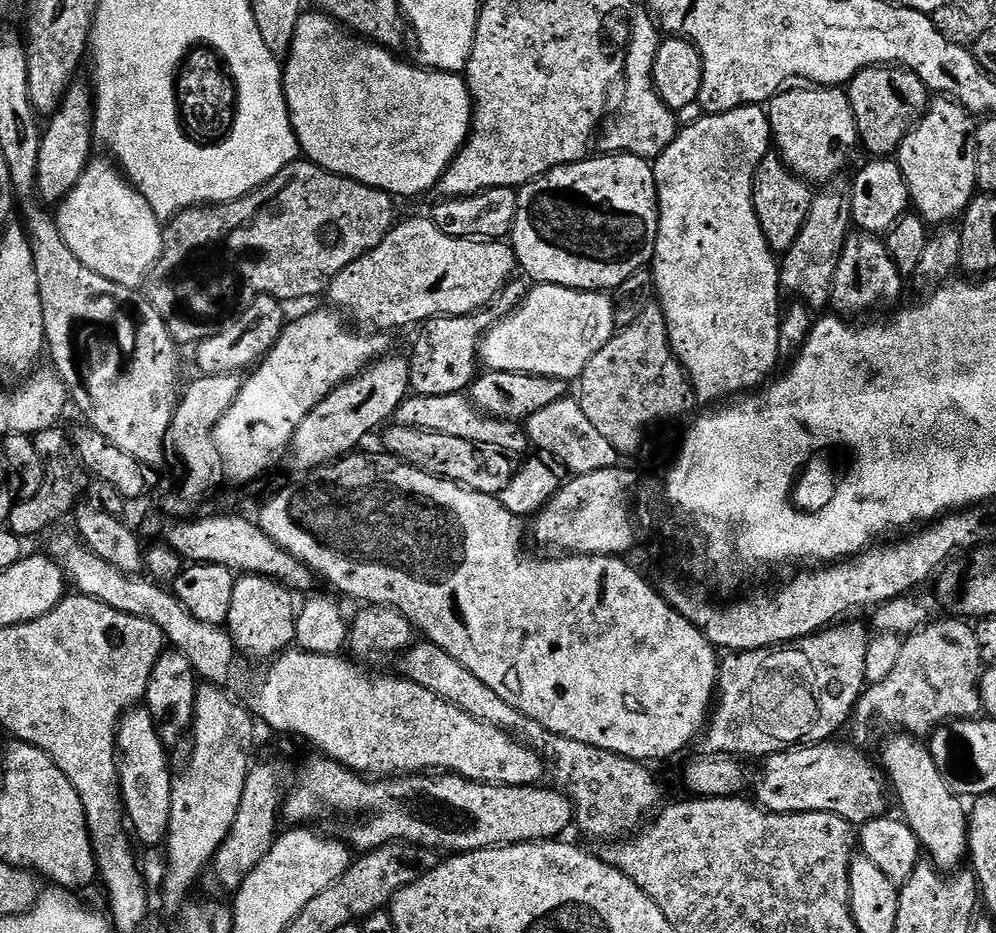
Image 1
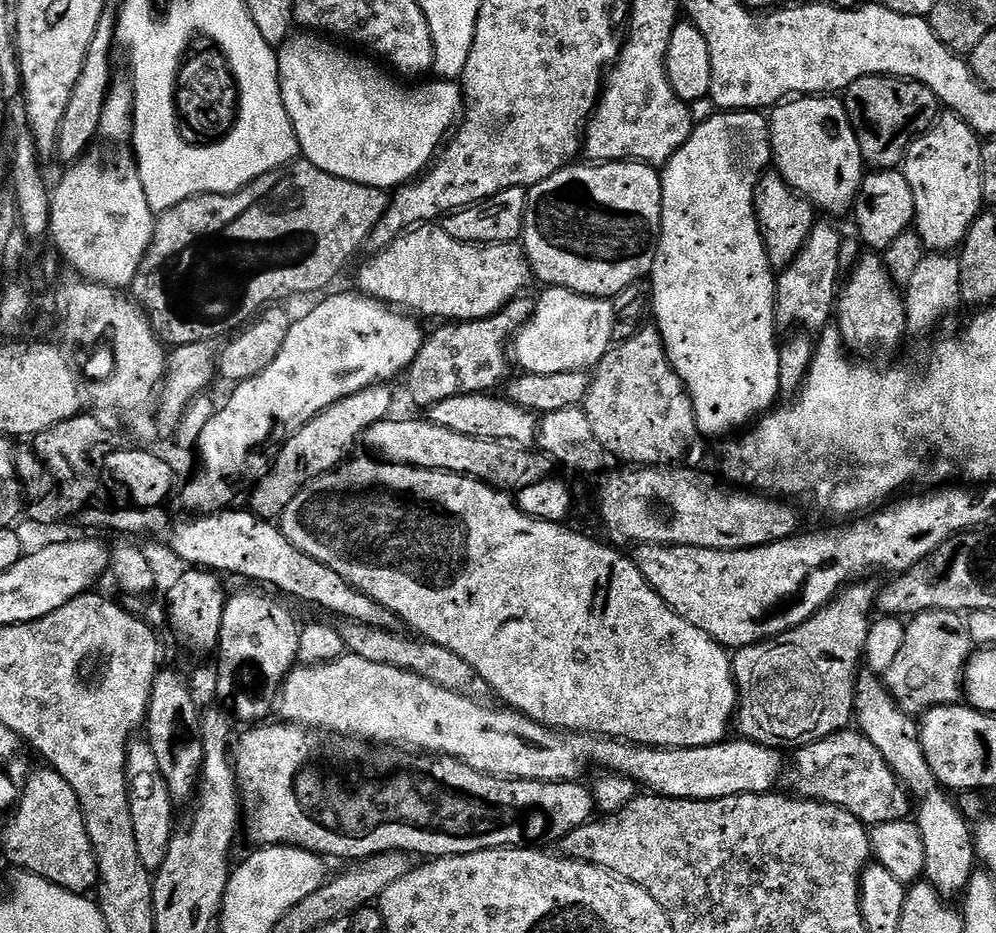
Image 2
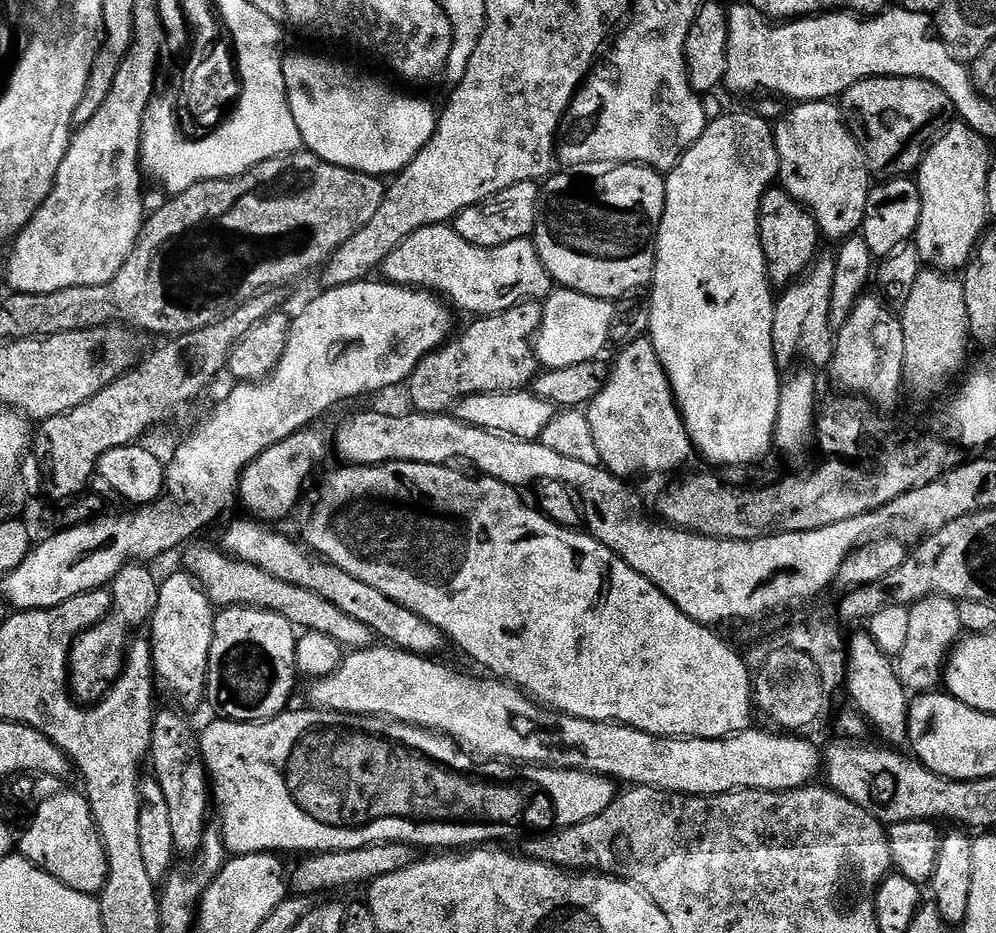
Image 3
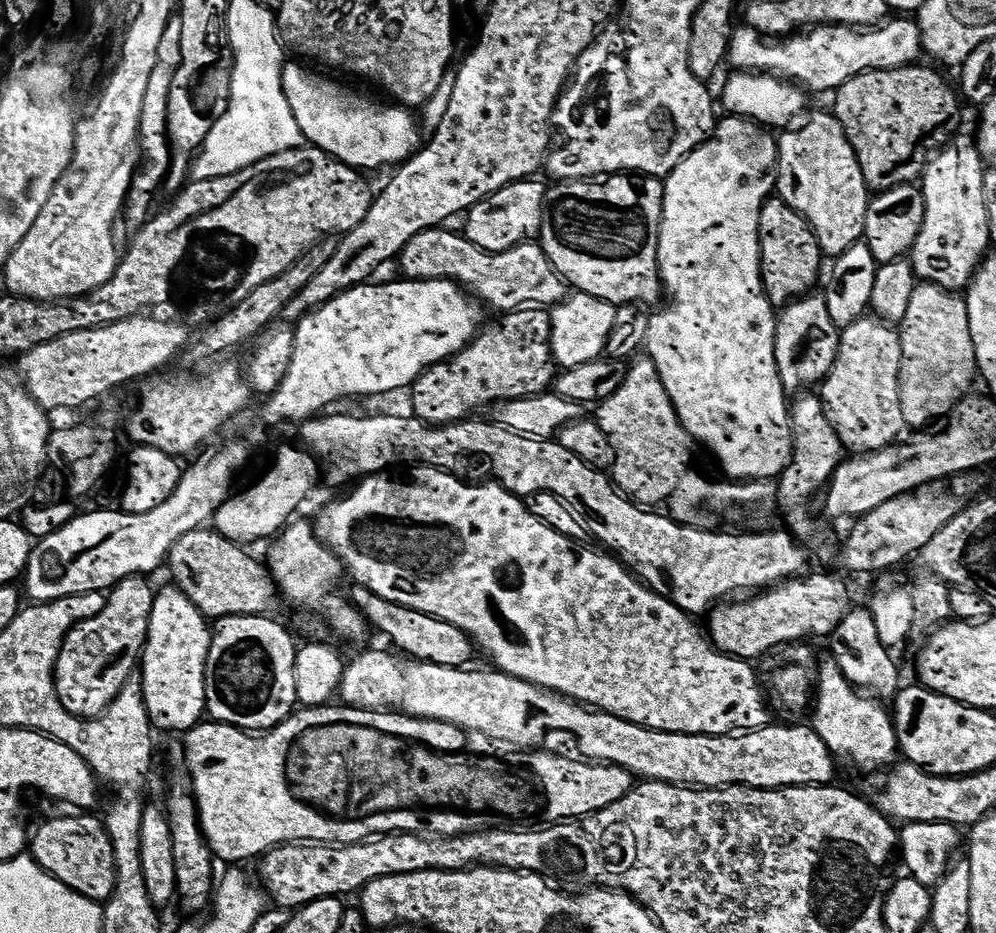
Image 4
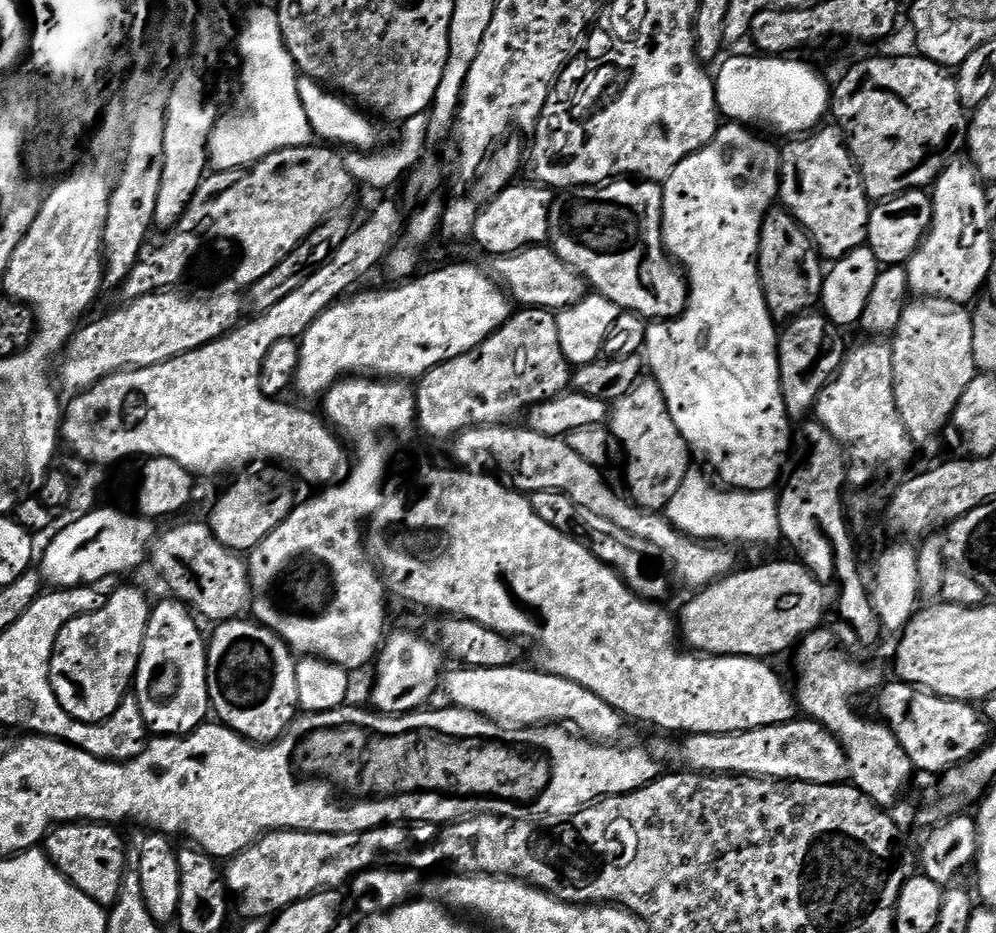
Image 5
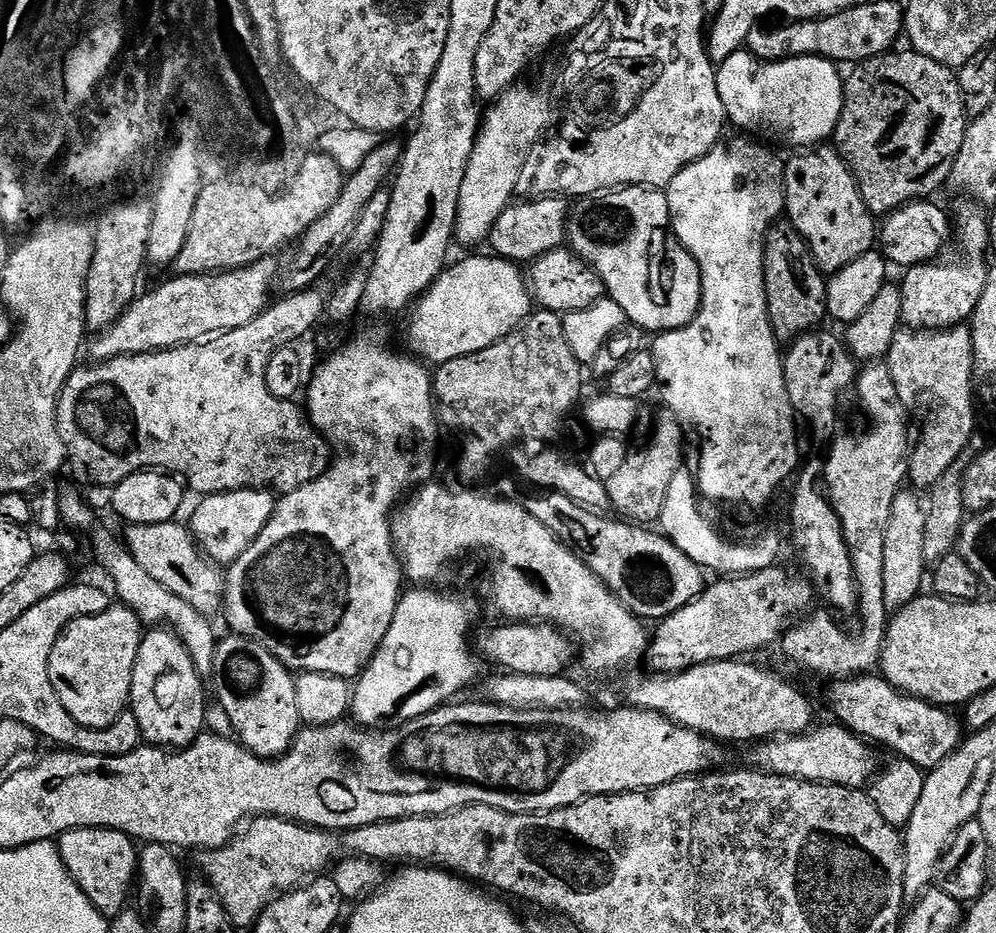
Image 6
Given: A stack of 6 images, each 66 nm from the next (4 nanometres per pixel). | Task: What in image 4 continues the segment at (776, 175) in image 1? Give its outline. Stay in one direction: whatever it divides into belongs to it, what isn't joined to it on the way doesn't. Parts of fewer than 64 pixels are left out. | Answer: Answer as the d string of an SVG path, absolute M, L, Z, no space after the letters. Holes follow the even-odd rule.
M770 198L762 206L758 218L760 227L760 277L764 293L773 309L783 310L795 300L809 295L812 288L821 283L822 253L814 230L787 202L779 198Z

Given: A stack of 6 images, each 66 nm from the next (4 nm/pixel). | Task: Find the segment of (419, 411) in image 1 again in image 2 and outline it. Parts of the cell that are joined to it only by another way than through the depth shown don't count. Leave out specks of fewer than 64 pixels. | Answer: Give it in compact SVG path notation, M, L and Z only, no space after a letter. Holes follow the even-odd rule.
M458 394L454 398L446 398L432 408L427 409L427 419L438 426L446 426L446 430L454 430L456 434L470 434L474 438L490 438L491 440L506 440L509 444L517 444L519 448L531 449L532 443L538 440L537 413L512 404L503 395Z

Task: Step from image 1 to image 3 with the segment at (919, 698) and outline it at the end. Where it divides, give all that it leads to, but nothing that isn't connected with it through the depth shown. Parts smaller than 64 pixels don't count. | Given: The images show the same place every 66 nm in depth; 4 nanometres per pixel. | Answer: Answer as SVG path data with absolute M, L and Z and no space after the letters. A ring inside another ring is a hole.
M927 596L908 608L910 626L900 655L895 657L896 673L909 693L935 692L941 687L945 663L962 636L958 603L948 596Z

